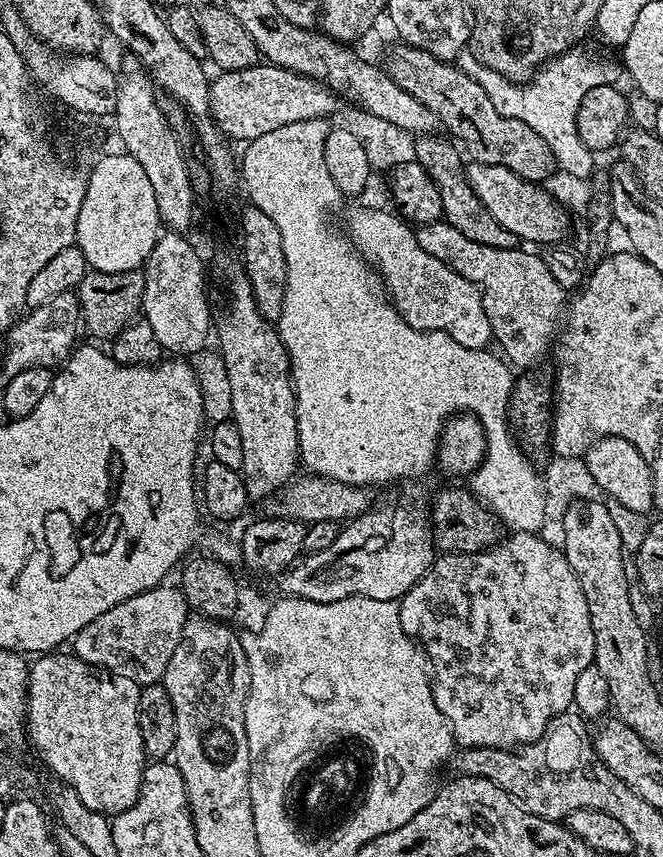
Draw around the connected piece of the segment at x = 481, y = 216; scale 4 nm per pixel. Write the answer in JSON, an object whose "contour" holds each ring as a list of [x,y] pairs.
{"contour":[[[440,134],[421,136],[415,143],[416,161],[424,167],[426,174],[430,174],[430,178],[434,178],[434,186],[438,186],[438,194],[442,198],[442,210],[444,211],[443,219],[446,223],[454,226],[454,230],[462,230],[466,238],[474,238],[474,242],[482,242],[482,246],[517,247],[516,236],[510,234],[506,226],[501,226],[490,215],[490,210],[482,206],[482,202],[478,202],[468,181],[465,161],[460,161],[461,149],[451,139]]]}

